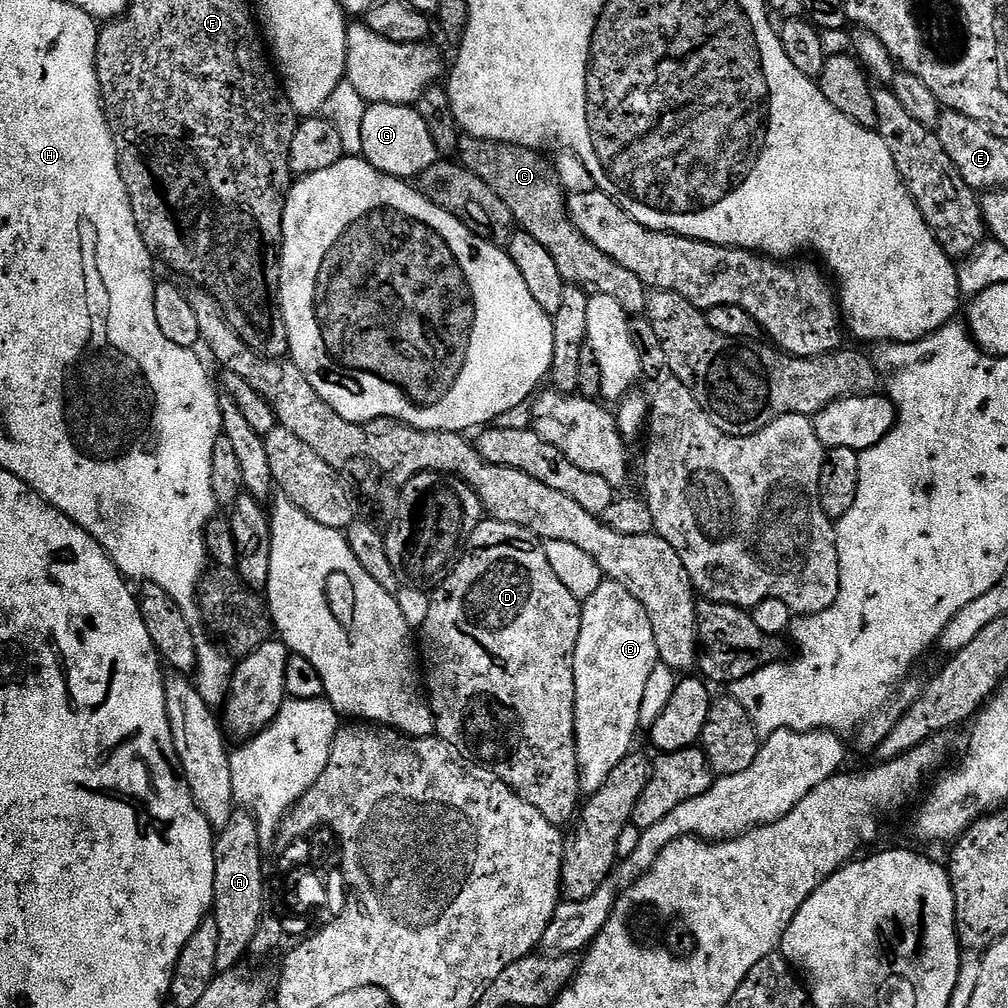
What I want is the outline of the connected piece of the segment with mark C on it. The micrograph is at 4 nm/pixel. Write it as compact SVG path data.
M467 134L461 135L457 151L461 163L476 176L486 182L486 186L505 203L513 221L528 232L536 242L544 246L544 240L556 240L556 244L545 244L546 250L555 260L552 248L564 248L568 232L577 236L579 231L568 216L567 201L563 188L556 177L555 169L537 149L520 147L517 144L484 141Z

